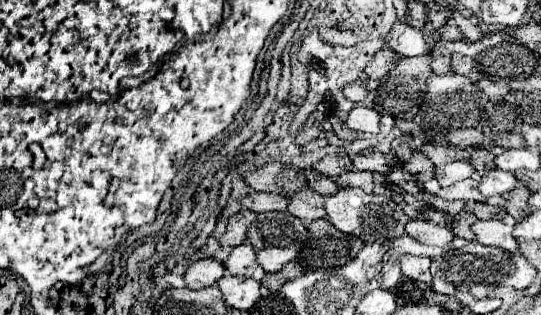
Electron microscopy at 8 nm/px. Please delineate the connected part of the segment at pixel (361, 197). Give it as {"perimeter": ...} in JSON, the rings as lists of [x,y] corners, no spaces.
{"perimeter":[[[341,188],[337,194],[325,198],[327,220],[341,232],[353,234],[365,242],[383,242],[387,238],[403,234],[403,226],[411,220],[399,206],[395,206],[385,196],[367,194],[359,188]]]}

